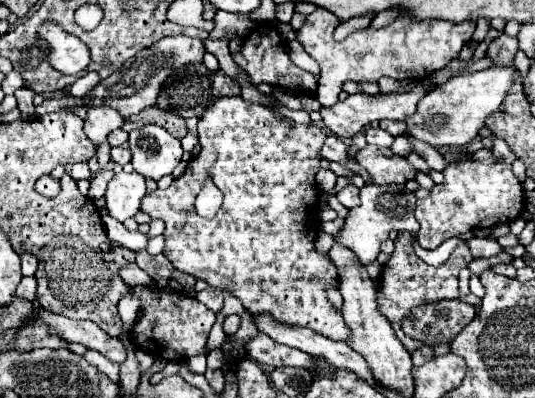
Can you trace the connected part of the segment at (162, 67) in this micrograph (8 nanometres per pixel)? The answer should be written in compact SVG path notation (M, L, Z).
M176 36L176 38L162 38L156 44L142 48L134 58L126 60L124 66L114 72L110 78L102 80L100 84L94 86L92 94L94 100L90 106L112 106L122 110L122 116L134 116L142 112L148 106L156 104L156 98L164 86L164 82L172 76L174 68L186 66L186 64L200 64L204 56L204 46L200 38L186 38L186 36Z

